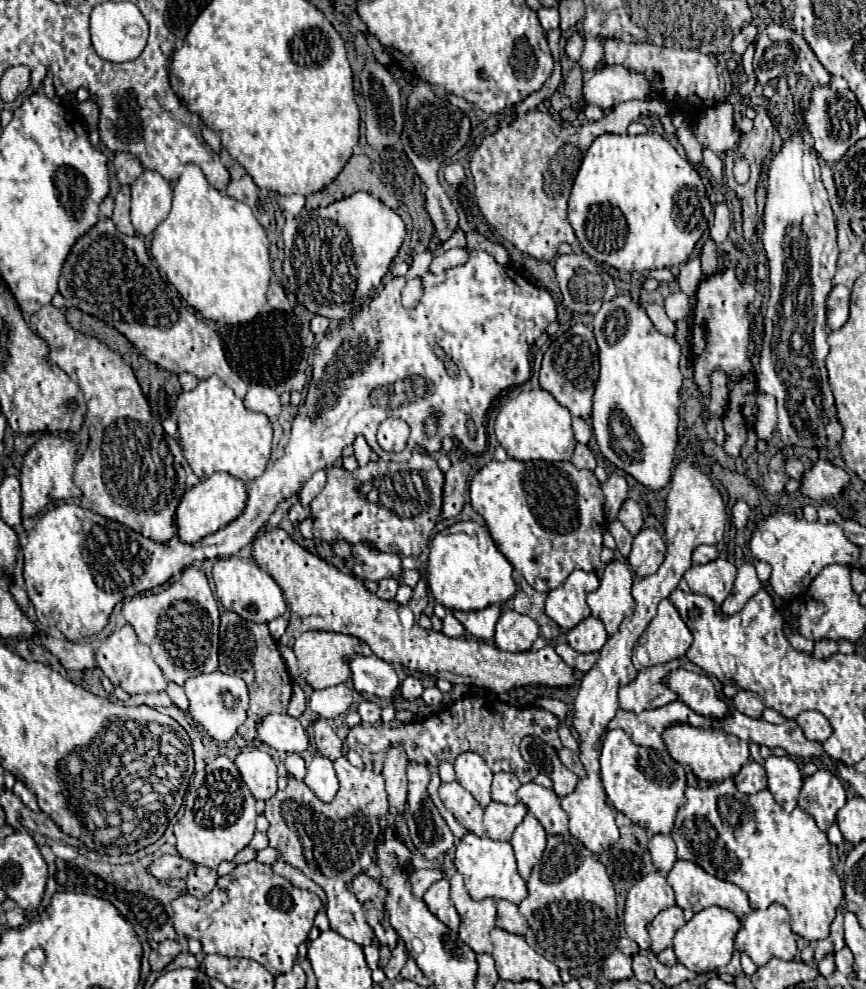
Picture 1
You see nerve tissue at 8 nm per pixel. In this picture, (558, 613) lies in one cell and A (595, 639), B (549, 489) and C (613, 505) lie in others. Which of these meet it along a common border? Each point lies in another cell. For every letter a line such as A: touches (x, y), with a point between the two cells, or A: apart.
A: touches (577, 624)
B: touches (568, 575)
C: apart

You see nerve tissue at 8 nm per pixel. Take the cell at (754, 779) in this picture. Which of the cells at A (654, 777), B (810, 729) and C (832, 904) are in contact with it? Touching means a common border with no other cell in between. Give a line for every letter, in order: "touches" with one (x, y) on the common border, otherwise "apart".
A: apart
B: apart
C: touches (748, 794)

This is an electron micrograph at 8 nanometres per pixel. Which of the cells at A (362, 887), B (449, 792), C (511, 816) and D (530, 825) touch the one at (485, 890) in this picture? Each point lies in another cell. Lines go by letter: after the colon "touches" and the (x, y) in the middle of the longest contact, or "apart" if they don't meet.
A: apart
B: touches (476, 834)
C: touches (497, 839)
D: touches (516, 863)

